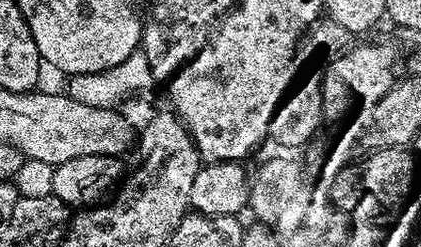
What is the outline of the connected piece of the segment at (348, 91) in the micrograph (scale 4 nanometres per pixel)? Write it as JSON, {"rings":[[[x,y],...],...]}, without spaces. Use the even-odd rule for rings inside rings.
{"rings":[[[361,44],[350,47],[348,50],[332,57],[321,76],[321,89],[323,90],[323,114],[325,120],[344,121],[350,114],[357,112],[360,108],[374,106],[375,102],[383,98],[395,85],[393,71],[397,68],[397,48],[393,44]]]}

